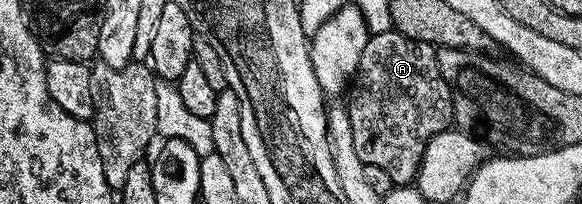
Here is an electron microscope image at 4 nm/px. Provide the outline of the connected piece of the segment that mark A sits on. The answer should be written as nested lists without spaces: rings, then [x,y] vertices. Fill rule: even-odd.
[[[394,31],[368,36],[345,104],[349,111],[349,123],[353,123],[353,147],[357,155],[364,165],[381,167],[381,171],[388,173],[395,185],[406,185],[416,180],[429,139],[452,128],[455,119],[451,88],[441,75],[441,67],[437,67],[436,46],[409,39]]]

